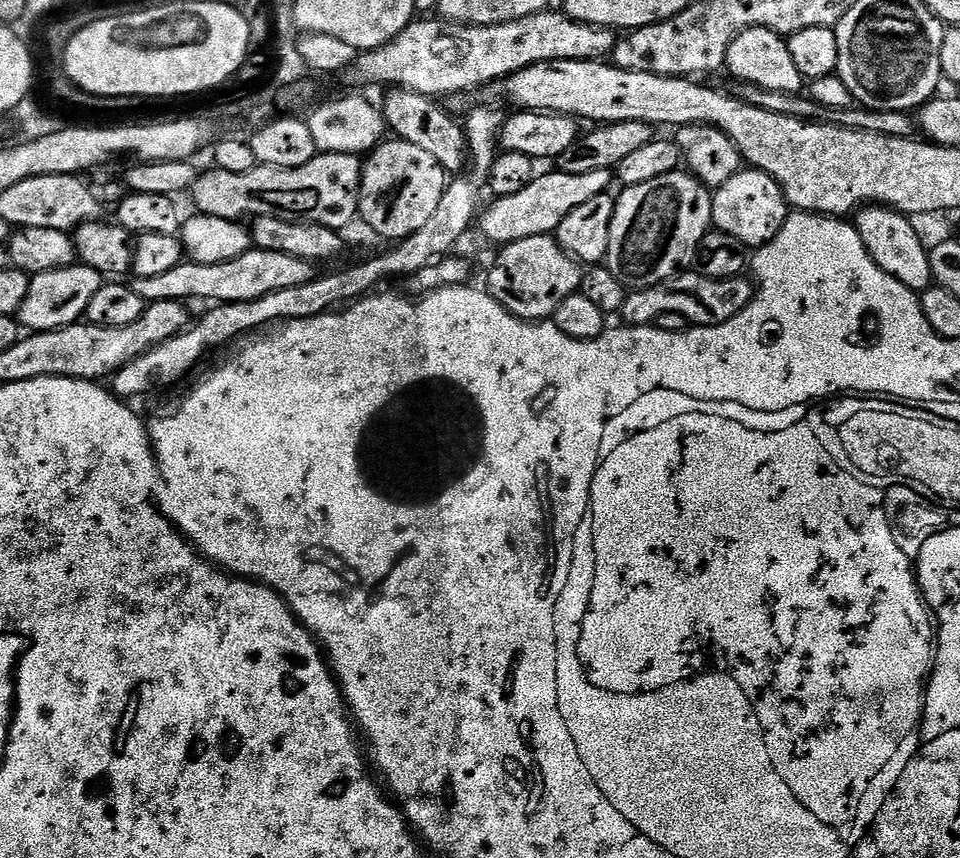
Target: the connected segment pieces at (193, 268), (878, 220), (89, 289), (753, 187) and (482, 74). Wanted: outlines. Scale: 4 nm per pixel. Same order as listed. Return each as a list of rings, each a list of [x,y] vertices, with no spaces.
[[[254,246],[249,252],[230,262],[213,264],[182,262],[174,266],[174,270],[166,270],[166,274],[158,274],[155,278],[133,279],[131,286],[145,302],[212,300],[208,302],[213,305],[254,302],[254,298],[262,298],[262,294],[270,294],[274,290],[306,286],[306,282],[316,279],[318,275],[316,268],[317,265],[313,261],[294,258],[294,254],[278,254],[274,250]]]
[[[865,206],[855,213],[854,223],[870,258],[890,274],[890,278],[898,278],[902,286],[911,292],[921,293],[925,288],[933,287],[930,258],[926,244],[920,241],[916,228],[911,219],[902,212],[894,212],[883,206]]]
[[[81,262],[68,268],[37,272],[29,279],[26,298],[20,307],[18,319],[29,333],[58,331],[60,328],[83,321],[90,300],[98,294],[101,285],[100,272]]]
[[[751,166],[741,167],[730,182],[712,192],[712,228],[722,234],[738,238],[750,250],[761,248],[782,230],[790,209],[778,182],[762,170]]]
[[[562,10],[530,14],[501,24],[465,24],[443,18],[416,18],[388,44],[361,51],[352,67],[347,69],[346,77],[352,84],[388,84],[423,96],[450,98],[455,94],[468,94],[471,88],[480,88],[483,84],[495,85],[510,74],[526,70],[526,66],[534,66],[543,60],[594,60],[607,57],[615,48],[617,39],[613,29],[596,28],[593,24],[572,20]]]

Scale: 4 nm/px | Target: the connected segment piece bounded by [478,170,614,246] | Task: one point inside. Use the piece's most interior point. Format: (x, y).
(537, 211)

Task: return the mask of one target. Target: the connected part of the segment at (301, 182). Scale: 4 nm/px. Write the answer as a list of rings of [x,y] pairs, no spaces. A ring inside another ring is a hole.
[[[322,152],[310,162],[306,162],[306,166],[257,166],[246,174],[233,174],[230,170],[215,166],[209,168],[209,172],[201,171],[197,175],[190,189],[190,197],[192,196],[196,203],[195,211],[201,216],[226,218],[237,222],[269,216],[283,220],[303,220],[305,224],[344,230],[352,219],[357,219],[360,211],[362,160],[354,154]]]

